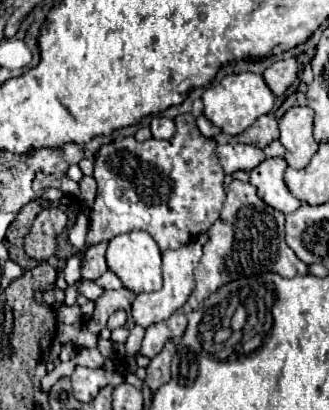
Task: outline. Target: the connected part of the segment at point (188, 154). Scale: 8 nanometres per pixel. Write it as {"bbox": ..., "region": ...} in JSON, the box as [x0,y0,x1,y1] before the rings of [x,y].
{"bbox":[78,113,266,251],"region":[[[192,113],[178,115],[174,121],[176,135],[170,141],[148,139],[138,143],[134,137],[124,137],[110,145],[102,145],[96,153],[96,163],[92,159],[82,159],[78,163],[84,175],[92,175],[94,171],[100,191],[90,213],[86,247],[108,241],[120,233],[146,231],[158,243],[160,251],[178,249],[194,241],[220,217],[226,197],[224,173],[234,173],[238,169],[248,173],[266,159],[264,151],[256,145],[218,145],[214,139],[204,137]]]}

